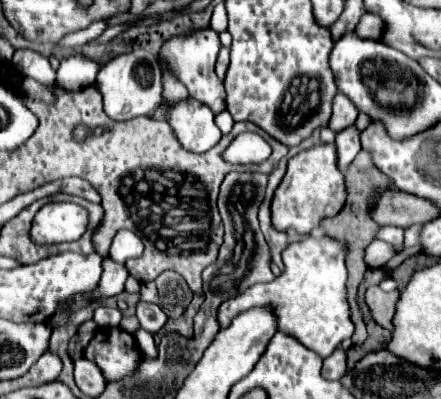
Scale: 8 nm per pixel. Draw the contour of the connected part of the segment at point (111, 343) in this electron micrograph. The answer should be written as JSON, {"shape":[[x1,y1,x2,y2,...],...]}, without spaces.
{"shape":[[98,328,84,350,84,358,94,362,106,382,134,376,142,362,142,352,132,334,122,328]]}

